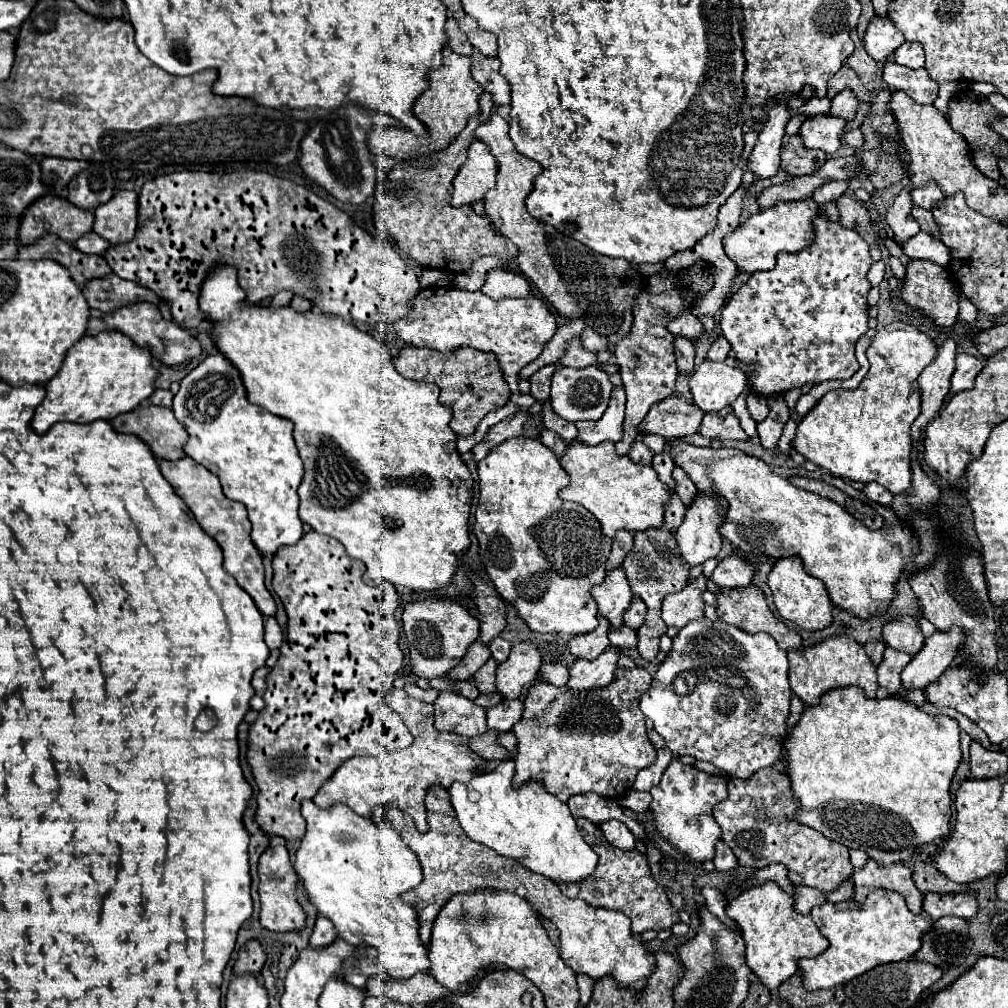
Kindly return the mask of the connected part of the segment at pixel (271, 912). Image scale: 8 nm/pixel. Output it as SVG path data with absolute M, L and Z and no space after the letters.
M284 844L280 846L268 846L258 862L258 894L260 894L260 924L270 932L292 932L292 930L304 930L306 926L306 912L298 904L296 898L296 884L298 876L292 868L288 850Z

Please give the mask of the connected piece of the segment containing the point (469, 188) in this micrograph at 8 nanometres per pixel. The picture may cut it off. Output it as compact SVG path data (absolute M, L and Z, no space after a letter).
M474 140L468 146L466 162L460 166L452 180L452 206L474 204L482 200L484 194L496 186L496 172L498 164L490 154L490 148L484 142Z

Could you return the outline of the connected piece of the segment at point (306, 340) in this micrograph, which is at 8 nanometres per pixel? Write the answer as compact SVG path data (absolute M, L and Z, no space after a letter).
M218 264L210 270L210 274L204 278L200 286L200 300L198 300L200 310L206 314L206 320L210 322L210 338L216 344L218 350L222 350L222 356L238 368L244 388L246 388L246 398L252 404L262 406L264 410L288 418L294 424L294 438L296 446L300 450L300 458L304 462L304 478L298 488L300 496L300 518L304 524L308 524L314 532L326 534L342 542L348 550L348 554L356 560L362 560L366 564L366 580L370 584L380 584L380 582L392 582L394 586L406 586L412 590L436 590L446 584L450 584L456 568L460 554L468 548L470 538L468 538L468 516L470 516L470 506L472 506L472 474L466 468L466 464L460 460L460 454L456 450L456 434L450 430L450 418L452 410L444 408L438 402L440 390L434 384L424 384L424 382L410 382L402 378L394 364L392 356L388 354L386 345L372 338L366 332L360 332L356 326L346 324L340 316L324 314L324 312L304 312L298 314L290 306L282 308L266 308L266 306L254 306L246 302L244 290L238 286L238 270L236 266L230 264Z

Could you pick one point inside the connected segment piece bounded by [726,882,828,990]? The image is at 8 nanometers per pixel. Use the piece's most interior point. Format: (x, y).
(776, 936)

